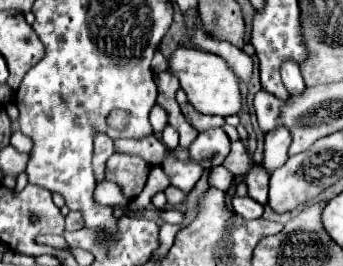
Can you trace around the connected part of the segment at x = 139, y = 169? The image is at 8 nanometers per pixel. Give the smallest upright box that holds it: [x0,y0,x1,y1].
[106,154,150,198]

